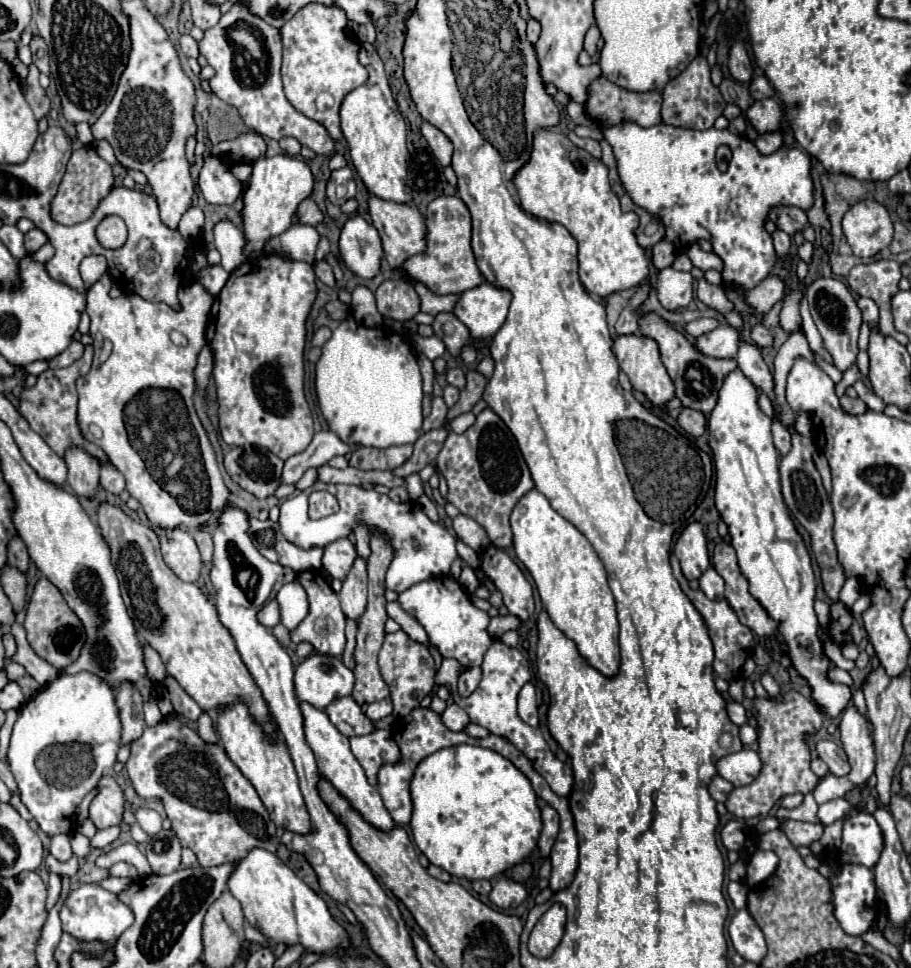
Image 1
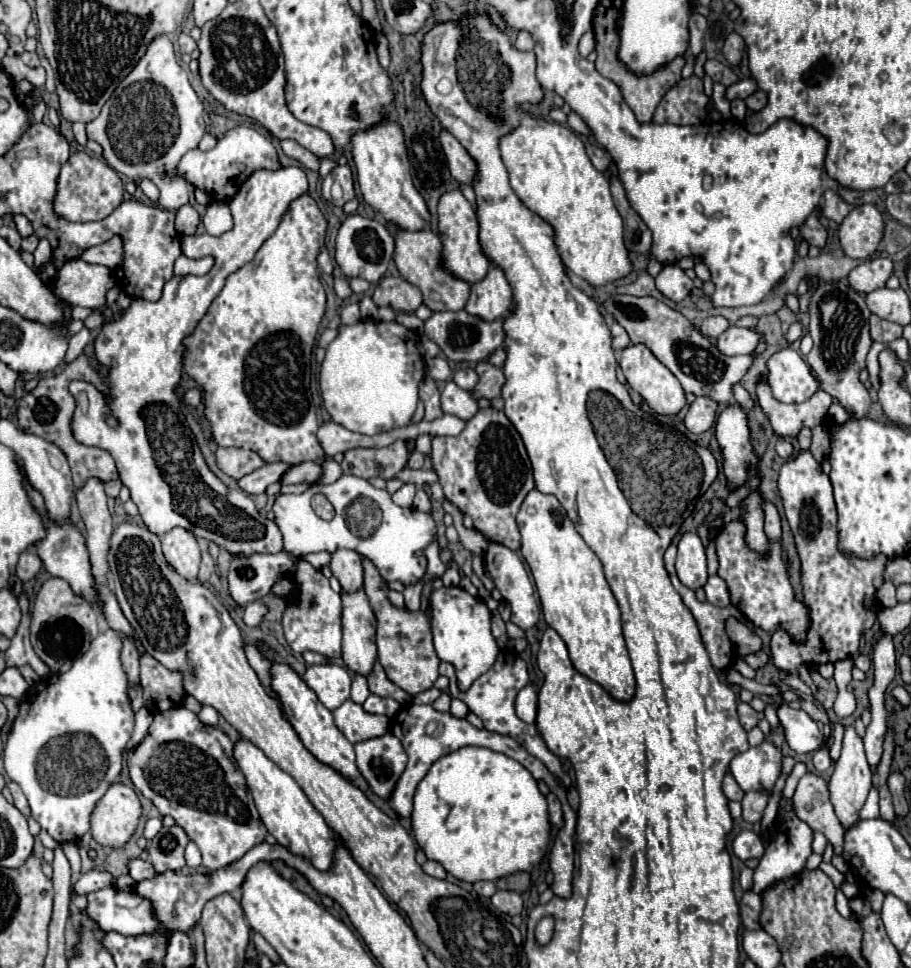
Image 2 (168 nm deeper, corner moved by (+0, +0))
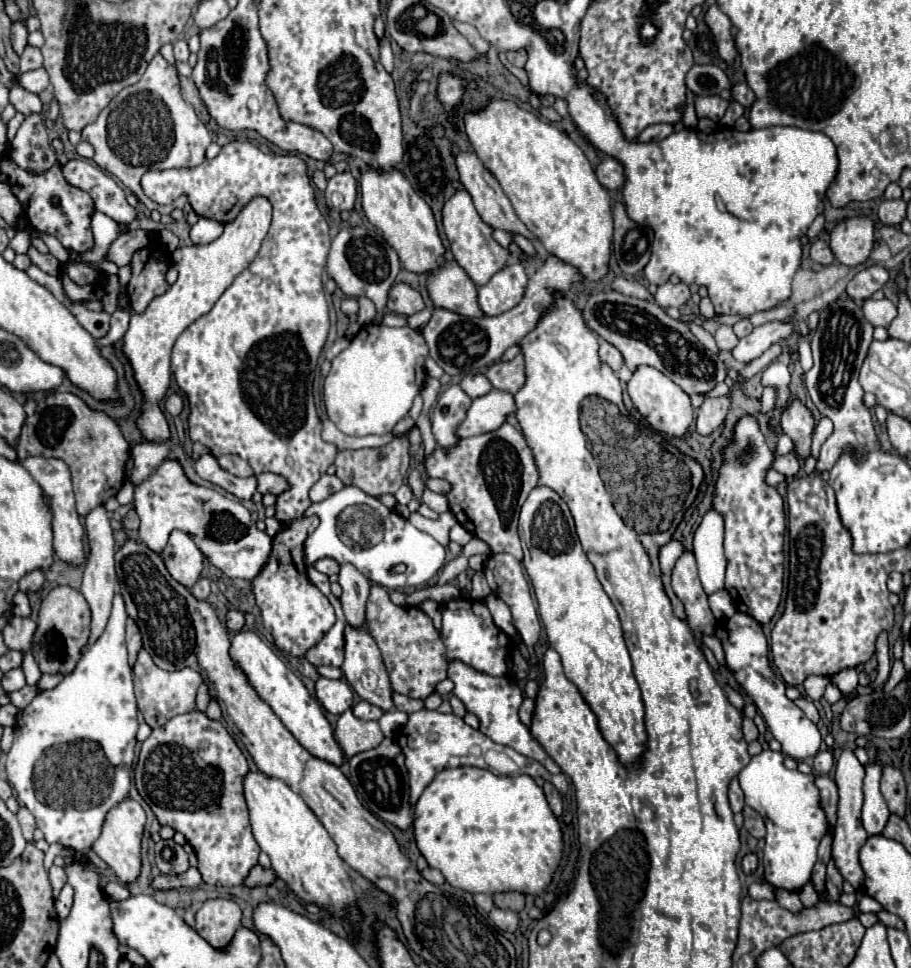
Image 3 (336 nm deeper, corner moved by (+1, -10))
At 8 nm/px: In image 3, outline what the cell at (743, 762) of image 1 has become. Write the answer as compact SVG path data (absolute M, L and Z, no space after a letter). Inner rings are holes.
M763 750L761 754L753 756L751 762L737 774L741 790L745 794L745 804L755 808L767 826L767 836L765 836L765 854L763 854L763 874L765 880L777 888L789 890L789 892L799 892L803 884L811 880L811 870L817 860L817 846L819 840L827 834L827 820L825 814L819 806L819 792L813 784L813 774L805 776L799 770L787 770L783 766L783 754L773 752L773 750Z

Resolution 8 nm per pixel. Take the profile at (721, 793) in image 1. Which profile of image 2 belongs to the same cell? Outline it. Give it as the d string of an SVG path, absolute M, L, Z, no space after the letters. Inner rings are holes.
M730 772L724 776L722 790L724 790L724 794L726 794L728 800L742 800L744 798L744 790L738 786L738 782L734 780L734 776Z

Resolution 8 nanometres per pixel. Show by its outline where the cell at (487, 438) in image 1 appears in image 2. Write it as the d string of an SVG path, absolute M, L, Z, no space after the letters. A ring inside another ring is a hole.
M496 408L480 410L458 436L432 438L430 460L440 476L446 498L472 518L474 528L490 542L518 550L520 532L516 514L524 496L534 488L534 478L524 442L508 416Z

